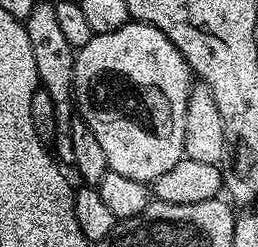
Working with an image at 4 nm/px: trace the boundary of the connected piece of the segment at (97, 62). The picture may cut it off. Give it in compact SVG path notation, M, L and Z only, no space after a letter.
M129 20L127 25L118 27L118 31L95 34L90 39L90 43L86 43L86 47L76 50L74 83L72 84L75 112L88 124L90 131L94 131L94 136L98 138L98 144L102 146L102 152L108 160L108 168L118 171L118 175L126 175L130 179L153 183L157 181L160 175L165 175L176 163L185 158L186 107L188 106L193 84L194 74L189 69L184 56L178 51L178 47L174 47L174 43L170 43L170 39L166 39L166 35L162 35L162 31L158 31L158 27L147 25L141 21Z

